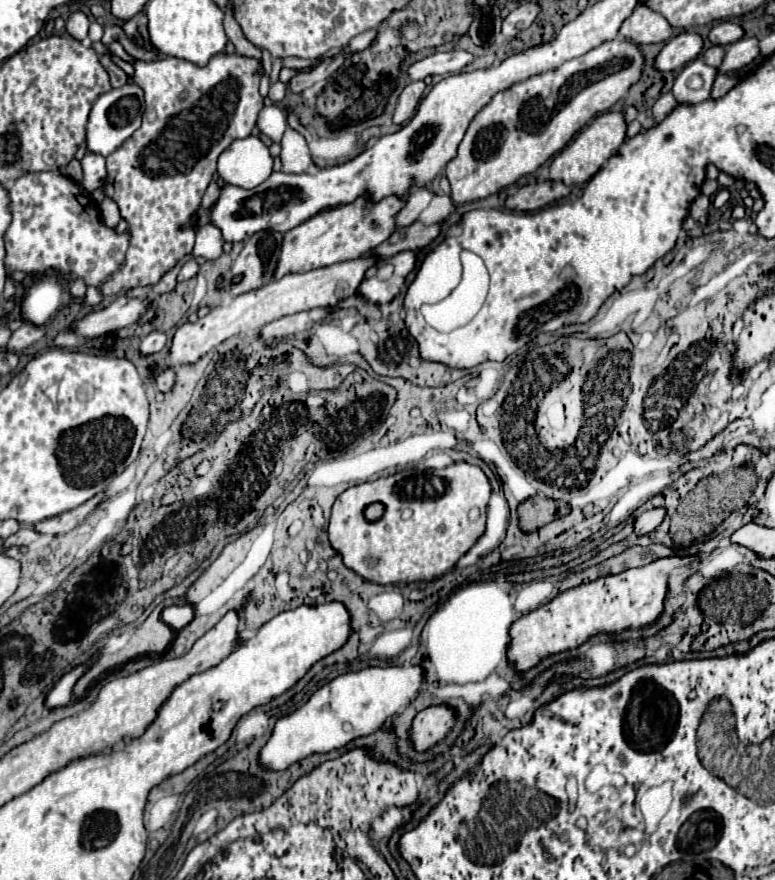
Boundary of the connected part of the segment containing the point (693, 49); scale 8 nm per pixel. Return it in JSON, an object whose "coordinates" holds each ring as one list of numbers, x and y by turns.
{"coordinates":[[680,33,672,37,656,57,656,69,674,71,694,61,702,53,704,41,698,33]]}

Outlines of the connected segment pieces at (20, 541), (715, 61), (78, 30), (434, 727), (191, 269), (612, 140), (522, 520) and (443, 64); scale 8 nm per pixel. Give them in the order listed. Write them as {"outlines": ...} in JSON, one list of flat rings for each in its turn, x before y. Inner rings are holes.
{"outlines":[[[20,529,18,533,10,535,8,539,4,539,4,549,10,549,10,547,28,547,32,541,36,541,40,535,34,533,34,529]],[[714,45,714,47,706,49,704,55,702,55,702,59,704,59,708,65,712,65,712,67,720,67,720,63,722,63,722,59,724,59,724,47]],[[76,11,76,13,72,13,72,15,68,17,68,21,66,21,66,31,68,31,70,37,74,37,74,39,78,39,78,41,84,41,84,39,88,37,88,25,90,25,88,17,86,17,82,11]],[[432,705,424,711,420,711,414,719,412,719,412,727,410,727,410,743,418,753,424,753,428,749,432,749,438,741,446,739,448,733,452,731,456,723,456,709,450,705]],[[192,259,192,261,186,261,182,265,182,269,178,271,178,281,186,281,186,279,192,279,194,275,198,273,198,263]],[[608,111,600,117,596,117,588,127,584,127,562,151,556,155,556,159,550,165,550,179,562,181,566,185,586,183,612,155,618,153,620,145,626,139,626,121,622,111]],[[532,497,526,499,524,503,518,505,518,527,524,533,532,533,546,523,556,519,556,501,554,499,542,499,542,497]],[[450,51,434,53,410,67,410,79,424,79,428,75,450,75,460,73,474,61,474,55,468,51]]]}

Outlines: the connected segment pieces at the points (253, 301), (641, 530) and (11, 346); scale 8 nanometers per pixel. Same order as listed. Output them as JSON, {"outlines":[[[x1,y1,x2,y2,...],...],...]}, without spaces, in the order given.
{"outlines":[[[358,257,354,261,330,265,326,269,316,269,308,273,298,273,290,277,282,277,278,281,272,281,260,289,248,291,238,295,230,305,212,307,212,311,206,317,200,317,196,323,184,323,178,327,172,347,170,347,170,365,180,363,194,363,204,353,214,349,218,343,226,341,232,335,254,331,270,321,276,321,284,315,292,315,298,311,308,311,314,307,326,307,336,305,342,299,348,299,354,295,354,289,358,289,358,281,362,281,366,269,378,261,376,257]],[[650,509,650,511,640,513,634,521,634,533,638,537,652,533,662,523,662,517,664,517,664,509]],[[22,323,22,327,12,333,12,337,10,337,6,349,12,351,12,353,20,353,20,351,24,351,28,345,36,343,36,341,42,339,42,337,44,337,44,327,34,327,32,323]]]}

